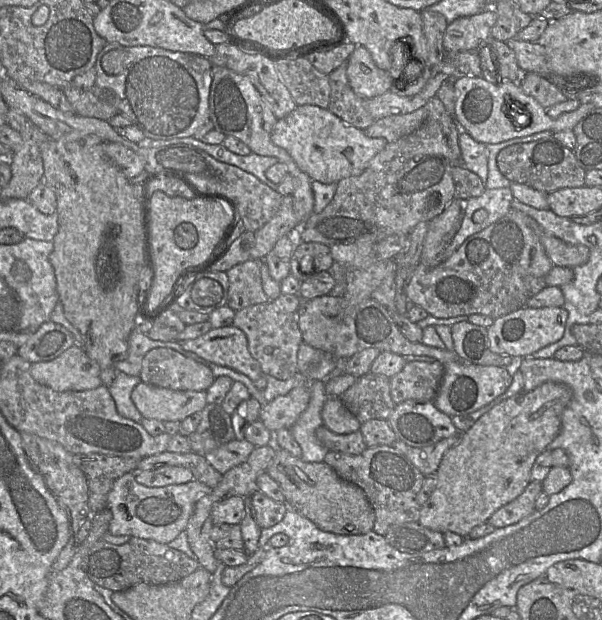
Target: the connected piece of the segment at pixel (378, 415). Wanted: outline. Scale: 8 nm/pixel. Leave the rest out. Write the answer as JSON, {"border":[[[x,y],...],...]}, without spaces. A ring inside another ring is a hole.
{"border":[[[371,372],[357,378],[339,398],[361,424],[368,420],[388,420],[396,406],[390,396],[390,378]]]}

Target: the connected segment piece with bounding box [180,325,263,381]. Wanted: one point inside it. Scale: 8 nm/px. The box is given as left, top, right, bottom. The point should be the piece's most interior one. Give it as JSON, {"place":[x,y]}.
{"place":[227,346]}

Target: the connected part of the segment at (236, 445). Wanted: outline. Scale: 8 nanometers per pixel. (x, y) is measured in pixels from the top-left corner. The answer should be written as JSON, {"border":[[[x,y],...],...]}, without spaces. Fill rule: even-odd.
{"border":[[[233,439],[217,449],[205,454],[206,461],[220,474],[225,474],[231,468],[244,463],[255,446],[246,439]]]}

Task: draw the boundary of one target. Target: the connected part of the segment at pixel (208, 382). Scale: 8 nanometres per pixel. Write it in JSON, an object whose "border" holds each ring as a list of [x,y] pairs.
{"border":[[[154,348],[142,360],[141,382],[174,391],[206,391],[214,382],[211,369],[170,348]]]}

